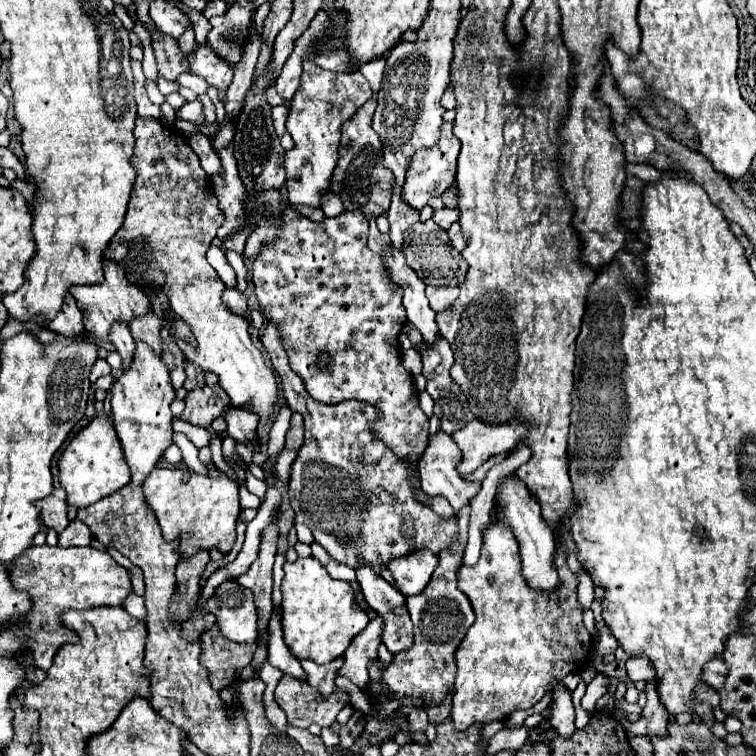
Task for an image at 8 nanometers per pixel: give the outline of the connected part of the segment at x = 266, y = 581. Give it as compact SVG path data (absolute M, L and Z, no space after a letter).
M276 519L268 525L264 531L264 541L260 545L260 553L256 561L252 563L252 569L244 573L244 577L238 577L238 583L244 587L250 587L254 591L254 601L258 605L260 615L260 635L268 623L268 617L272 615L272 565L276 555L276 541L278 541L278 525Z

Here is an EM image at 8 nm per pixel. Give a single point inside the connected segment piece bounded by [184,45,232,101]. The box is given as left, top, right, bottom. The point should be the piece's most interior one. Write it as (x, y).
(202, 61)

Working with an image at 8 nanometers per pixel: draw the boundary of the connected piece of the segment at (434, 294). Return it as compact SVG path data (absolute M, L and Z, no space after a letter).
M426 285L426 297L430 301L430 307L440 313L448 307L452 307L454 299L458 297L458 287L430 287Z

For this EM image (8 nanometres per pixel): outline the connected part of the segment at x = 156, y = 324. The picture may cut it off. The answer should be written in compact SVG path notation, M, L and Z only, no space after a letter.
M156 315L152 317L136 317L130 325L132 337L138 341L144 341L148 347L152 347L152 351L156 351L158 355L162 355L164 351L164 343L160 339L160 319Z

